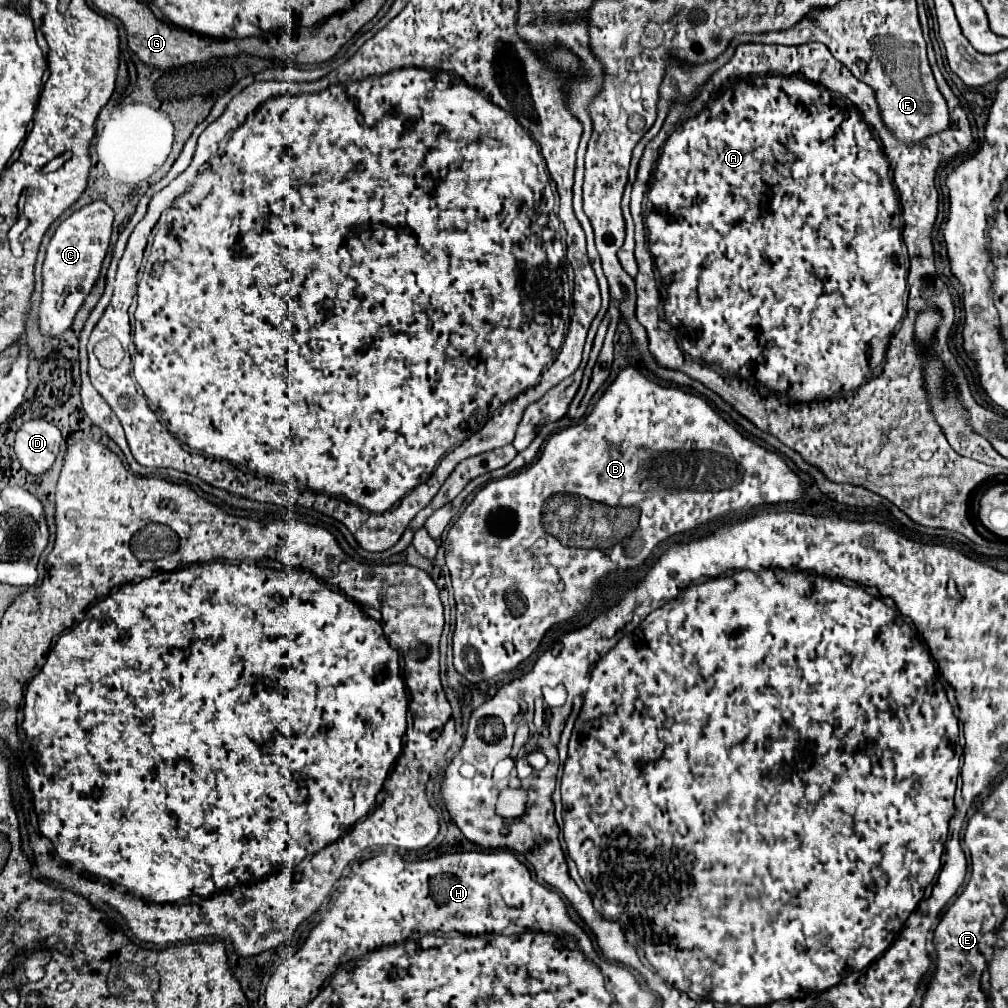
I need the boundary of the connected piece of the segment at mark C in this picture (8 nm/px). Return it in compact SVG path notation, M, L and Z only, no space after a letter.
M101 200L83 206L59 224L47 246L47 256L43 262L43 296L37 320L39 332L43 336L57 338L71 328L77 310L93 290L93 284L99 280L101 266L111 242L111 224L113 210Z

